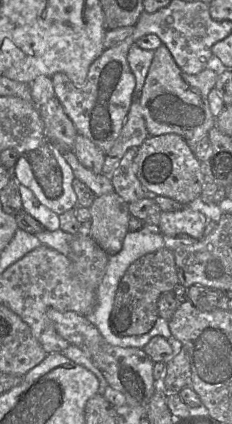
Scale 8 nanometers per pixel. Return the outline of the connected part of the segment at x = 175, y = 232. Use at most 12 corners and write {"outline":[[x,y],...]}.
{"outline":[[184,206],[162,211],[159,231],[167,238],[201,239],[206,216]]}

